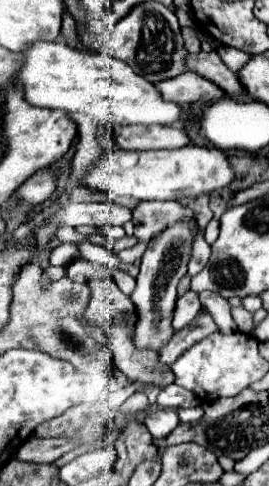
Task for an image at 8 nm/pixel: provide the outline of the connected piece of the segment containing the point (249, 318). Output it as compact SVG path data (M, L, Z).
M233 307L231 313L233 313L233 321L235 321L239 331L243 331L243 333L251 333L253 331L253 315L247 309Z

